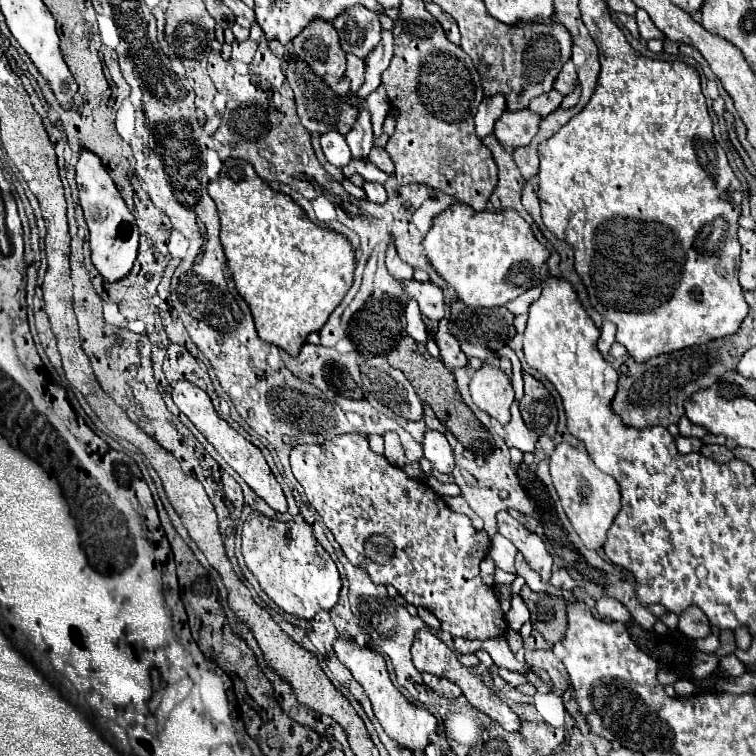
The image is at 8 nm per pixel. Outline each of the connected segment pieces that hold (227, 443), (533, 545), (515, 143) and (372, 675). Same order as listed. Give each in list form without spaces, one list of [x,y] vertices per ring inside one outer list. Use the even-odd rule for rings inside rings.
[[[180,380],[180,382],[176,382],[176,384],[172,386],[172,400],[174,400],[174,404],[180,408],[180,412],[186,414],[188,420],[206,436],[206,440],[216,448],[216,452],[224,458],[224,462],[226,462],[230,468],[234,468],[234,470],[240,474],[240,478],[256,492],[256,496],[260,496],[260,498],[262,498],[272,510],[276,510],[276,512],[286,512],[286,510],[288,510],[284,492],[282,492],[282,488],[280,488],[276,476],[270,472],[270,466],[266,464],[262,452],[260,452],[254,444],[250,444],[244,436],[240,436],[228,422],[224,422],[224,420],[216,414],[210,396],[208,396],[202,388],[198,388],[198,386],[194,386],[194,384],[186,382],[186,380]]]
[[[498,512],[496,516],[498,522],[498,532],[502,536],[506,536],[518,552],[522,552],[522,556],[526,558],[526,562],[542,576],[544,582],[548,582],[550,572],[552,572],[552,556],[546,550],[544,542],[540,540],[540,536],[528,532],[518,520],[514,520],[508,512]]]
[[[506,110],[494,126],[494,136],[504,148],[518,148],[530,144],[540,126],[540,116],[530,110],[510,112]]]
[[[338,638],[334,642],[334,652],[336,656],[340,658],[340,662],[352,672],[352,676],[360,682],[360,686],[364,688],[366,696],[370,698],[372,702],[372,712],[374,716],[378,718],[378,722],[382,724],[384,732],[394,740],[398,742],[402,748],[408,748],[412,752],[416,750],[424,750],[430,742],[430,734],[436,730],[436,718],[426,710],[426,708],[420,708],[416,704],[410,704],[398,690],[396,686],[390,682],[390,676],[388,676],[388,670],[386,670],[386,662],[384,658],[366,648],[366,646],[356,646],[354,640],[342,640]]]

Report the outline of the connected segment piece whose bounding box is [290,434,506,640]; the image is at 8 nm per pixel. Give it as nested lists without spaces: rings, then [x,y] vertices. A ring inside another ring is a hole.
[[[342,434],[324,444],[296,446],[290,452],[290,466],[308,502],[322,516],[346,558],[354,566],[366,570],[374,582],[384,586],[392,584],[408,604],[432,608],[434,616],[440,620],[440,628],[454,638],[488,640],[506,632],[500,600],[494,590],[482,582],[478,572],[478,564],[490,548],[486,532],[474,530],[466,516],[452,512],[430,486],[412,480],[402,468],[392,466],[384,456],[372,452],[366,436]]]

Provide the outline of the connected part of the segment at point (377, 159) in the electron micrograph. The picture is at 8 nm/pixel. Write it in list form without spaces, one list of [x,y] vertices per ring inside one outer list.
[[[374,146],[372,150],[370,150],[370,156],[368,156],[380,170],[384,170],[386,174],[392,174],[394,172],[394,162],[390,160],[390,156],[388,156],[388,152],[384,150],[384,148],[378,148],[378,146]]]

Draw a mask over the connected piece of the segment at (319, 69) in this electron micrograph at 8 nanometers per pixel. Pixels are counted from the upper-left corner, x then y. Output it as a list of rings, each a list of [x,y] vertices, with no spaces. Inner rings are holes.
[[[318,18],[318,20],[312,20],[310,26],[306,26],[306,28],[292,40],[292,50],[294,50],[296,56],[304,58],[304,60],[310,64],[310,68],[312,68],[318,76],[322,76],[324,82],[326,82],[338,96],[348,96],[350,89],[352,93],[355,94],[364,82],[364,60],[354,54],[344,54],[344,50],[340,48],[340,42],[338,42],[338,32],[336,32],[336,28],[334,28],[330,22],[324,22],[324,20],[320,20],[320,18]]]

